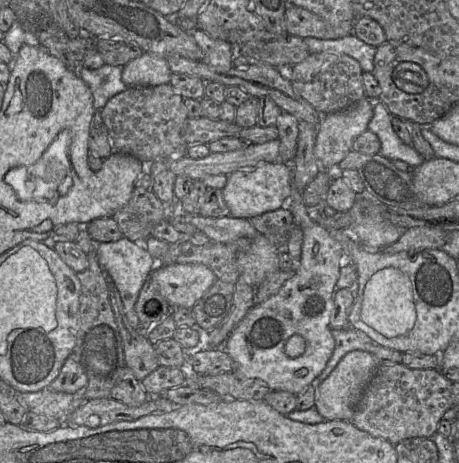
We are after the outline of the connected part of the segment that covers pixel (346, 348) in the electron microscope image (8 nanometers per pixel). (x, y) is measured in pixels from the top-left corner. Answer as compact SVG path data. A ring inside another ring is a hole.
M347 327L345 329L332 329L331 333L335 339L334 351L324 370L311 383L315 388L317 388L329 376L340 360L348 352L353 350L363 350L374 355L375 347L379 345L363 332L356 331L352 327Z

